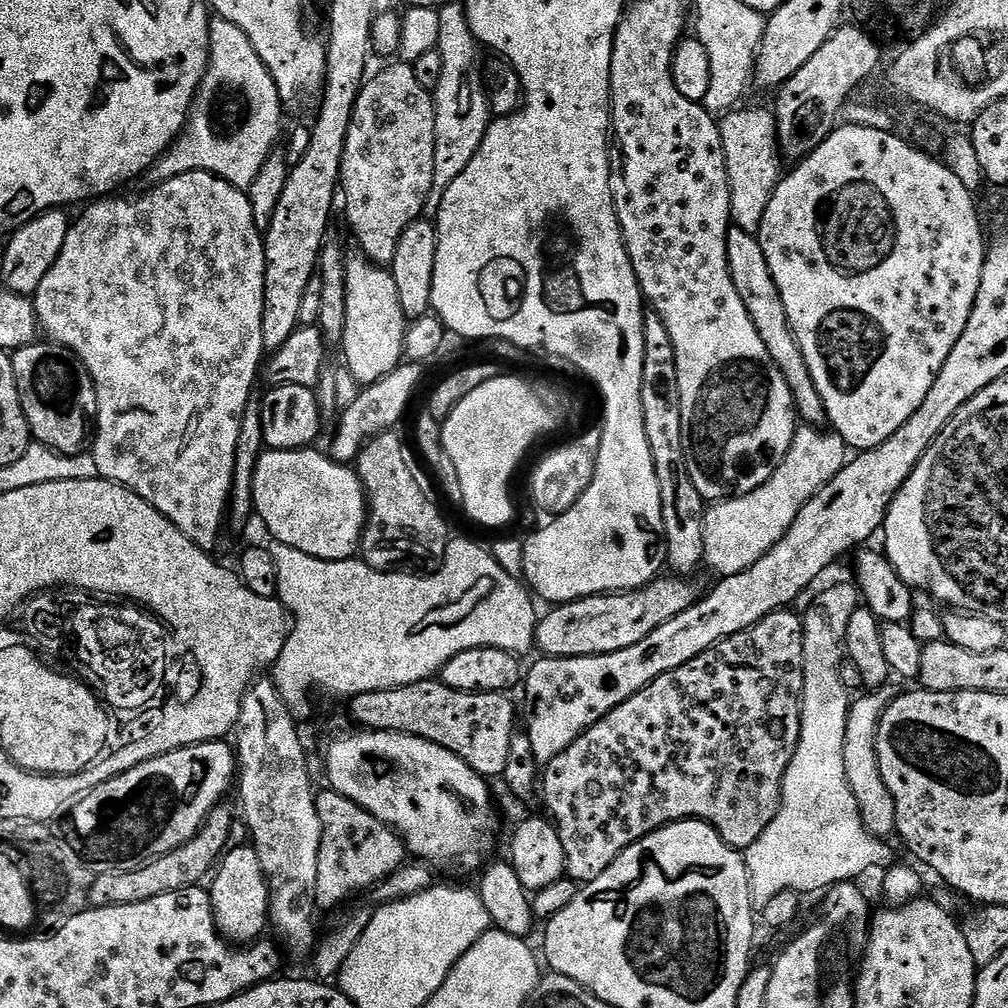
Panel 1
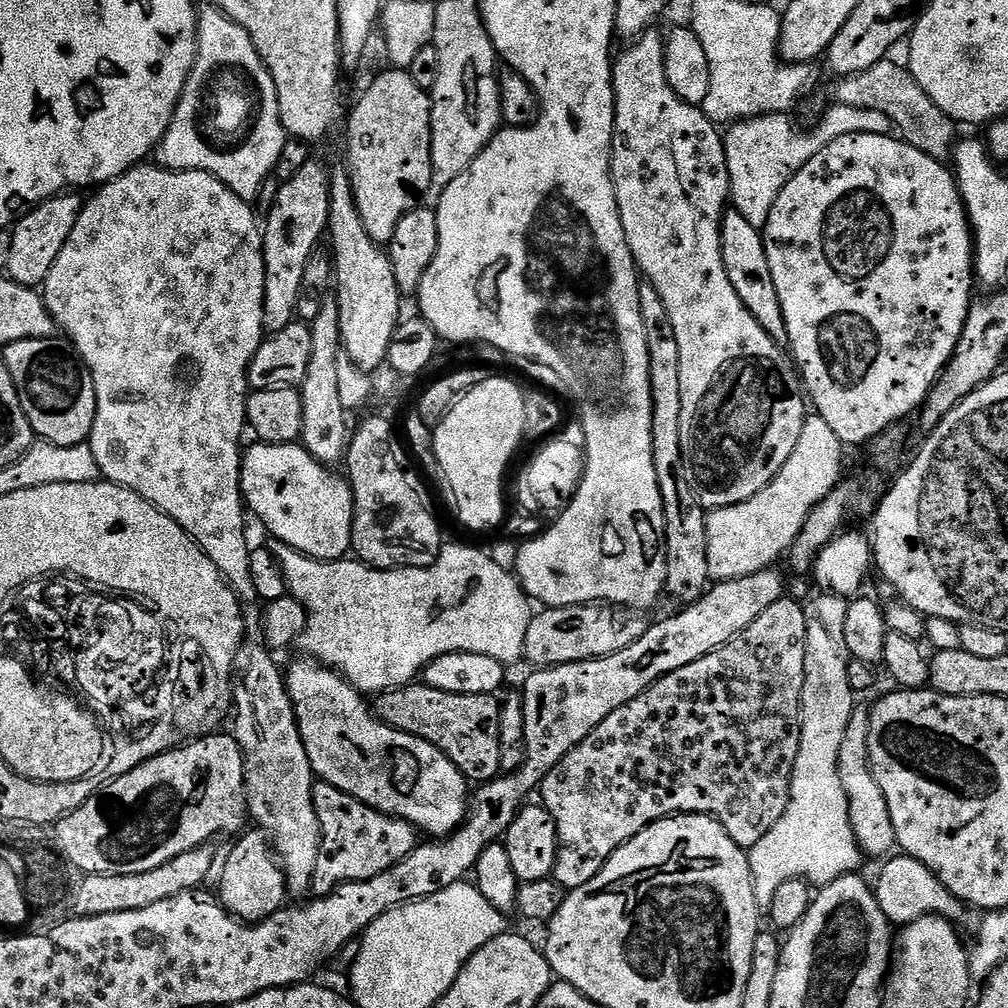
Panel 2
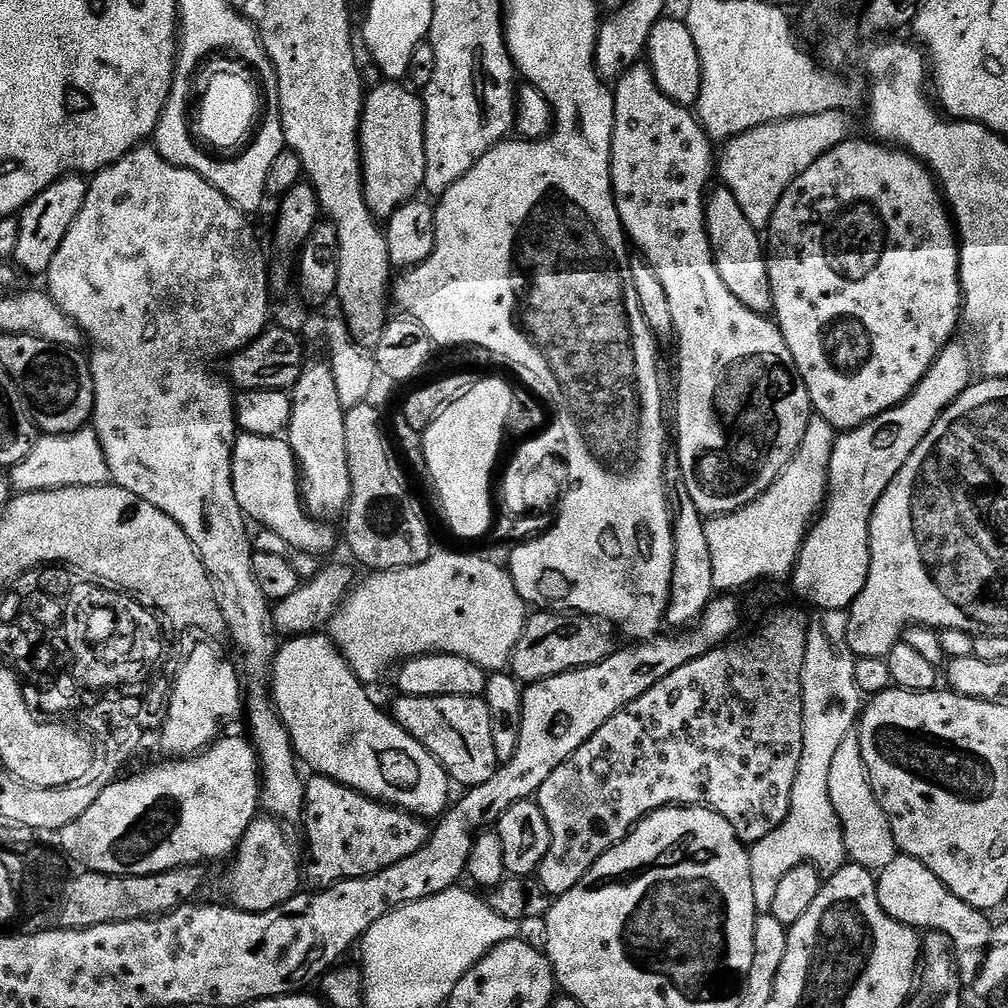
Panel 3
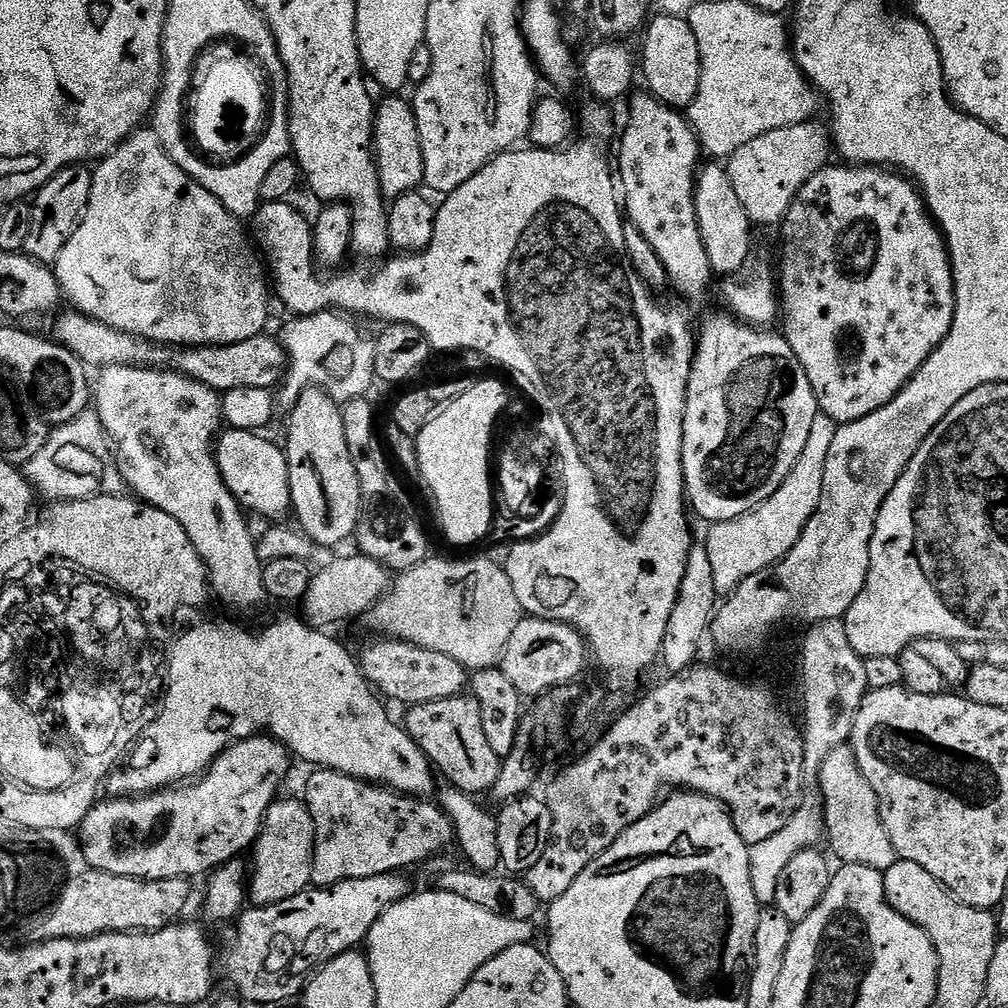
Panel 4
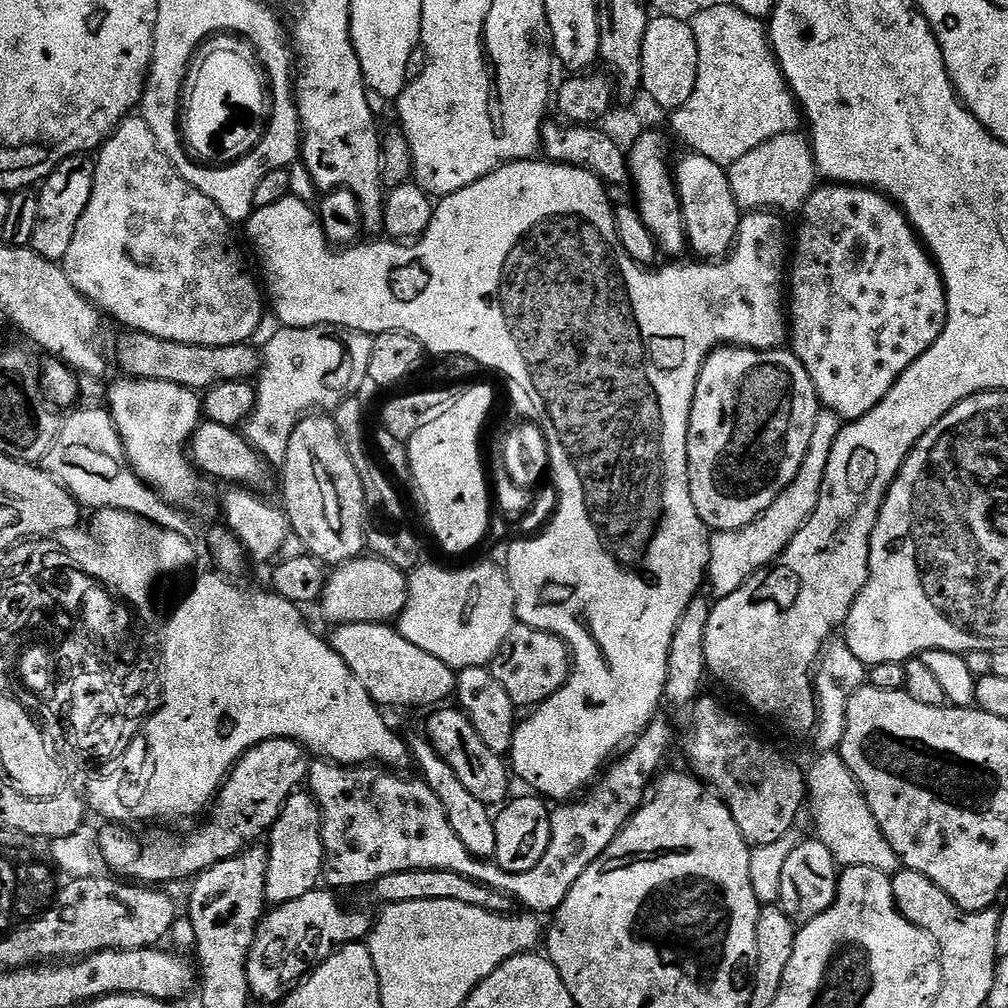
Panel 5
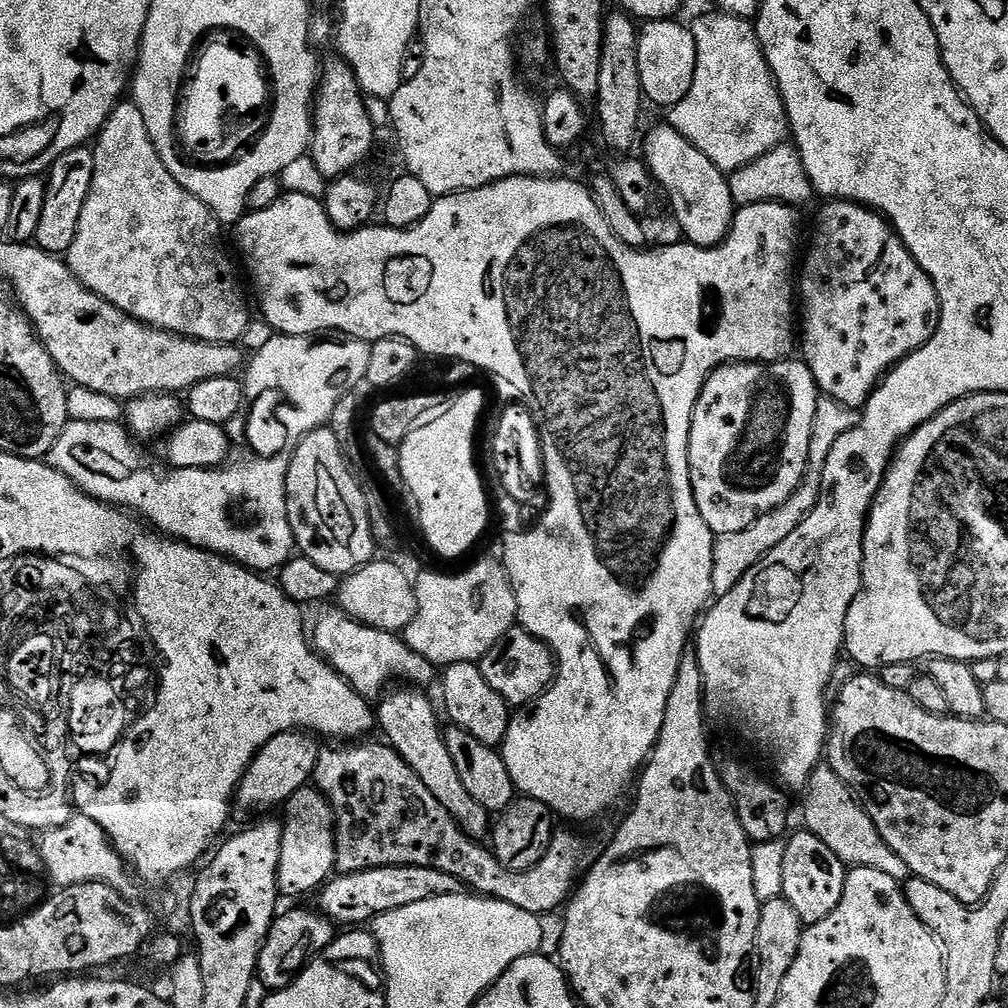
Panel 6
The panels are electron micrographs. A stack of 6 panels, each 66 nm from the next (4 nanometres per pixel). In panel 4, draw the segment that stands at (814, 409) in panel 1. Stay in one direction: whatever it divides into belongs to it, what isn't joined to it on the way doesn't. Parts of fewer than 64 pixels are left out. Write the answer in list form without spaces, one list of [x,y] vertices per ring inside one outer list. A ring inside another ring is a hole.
[[[708,163],[699,169],[696,178],[698,234],[702,236],[702,246],[706,246],[706,258],[710,258],[713,273],[720,278],[732,278],[745,271],[744,263],[752,252],[754,225],[730,182],[727,167]]]

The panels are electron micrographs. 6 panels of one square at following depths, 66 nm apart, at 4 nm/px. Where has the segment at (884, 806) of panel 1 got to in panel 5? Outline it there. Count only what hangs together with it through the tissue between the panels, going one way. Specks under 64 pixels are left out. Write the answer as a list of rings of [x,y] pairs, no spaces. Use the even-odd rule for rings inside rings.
[[[839,751],[820,752],[817,757],[817,760],[806,768],[806,800],[809,805],[812,803],[812,824],[816,827],[815,839],[822,841],[826,850],[830,850],[830,854],[834,854],[837,865],[844,868],[870,866],[874,870],[882,870],[889,874],[899,872],[902,865],[898,854],[894,854],[894,846],[890,846],[890,842],[886,842],[886,838],[878,826],[878,818],[874,818],[864,797],[864,791],[860,789],[860,784],[854,778],[854,774],[850,774]]]

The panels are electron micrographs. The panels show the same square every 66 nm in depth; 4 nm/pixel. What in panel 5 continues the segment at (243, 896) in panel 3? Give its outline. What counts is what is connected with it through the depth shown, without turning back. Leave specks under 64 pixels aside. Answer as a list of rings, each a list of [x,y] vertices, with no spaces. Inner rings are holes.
[[[297,790],[290,798],[286,798],[278,818],[267,833],[266,847],[268,865],[264,898],[269,905],[294,902],[294,898],[302,898],[302,894],[317,891],[324,875],[324,843],[320,808],[311,792]]]

